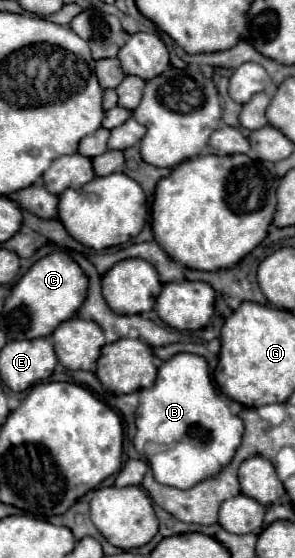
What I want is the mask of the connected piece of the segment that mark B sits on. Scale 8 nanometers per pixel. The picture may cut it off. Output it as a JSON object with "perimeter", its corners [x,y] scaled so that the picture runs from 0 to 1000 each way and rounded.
{"perimeter":[[[654,633],[586,636],[539,658],[525,690],[512,697],[478,697],[471,708],[478,722],[458,740],[464,776],[451,797],[471,815],[498,819],[525,862],[539,862],[546,869],[580,869],[593,876],[647,876],[647,869],[675,869],[675,862],[729,855],[729,848],[742,848],[756,833],[783,830],[797,805],[817,797],[824,754],[797,740],[783,740],[769,719],[736,704],[695,640]]]}

